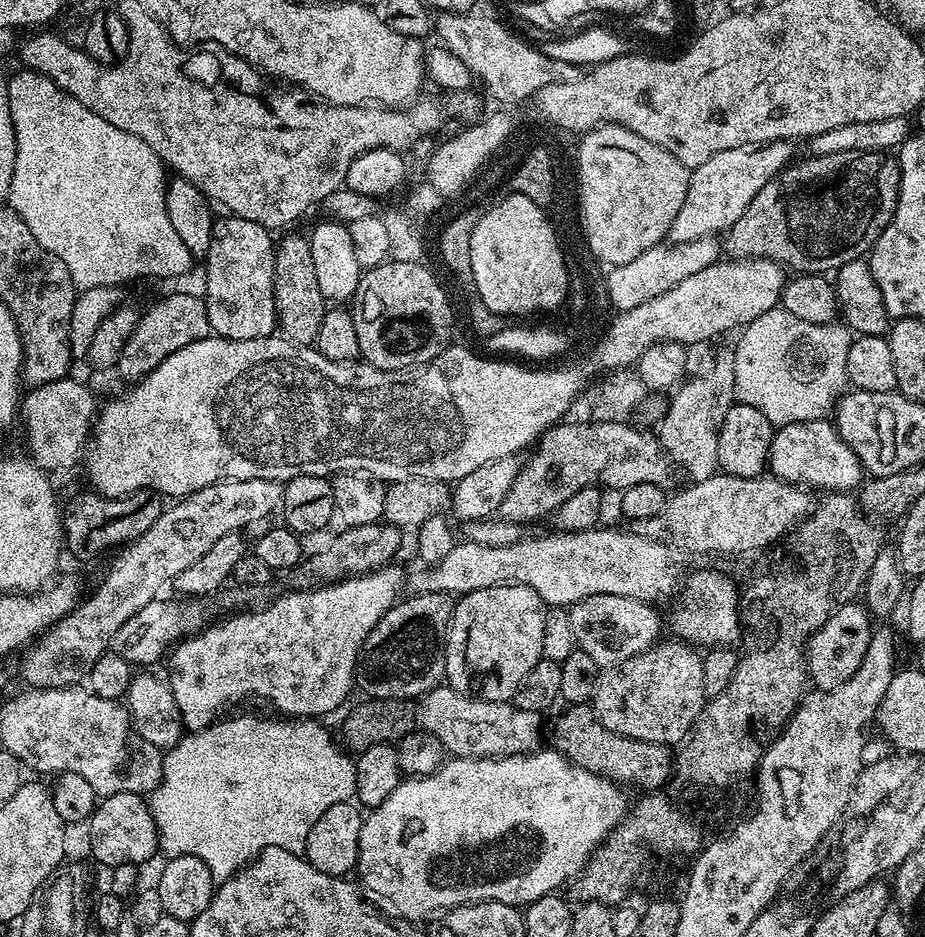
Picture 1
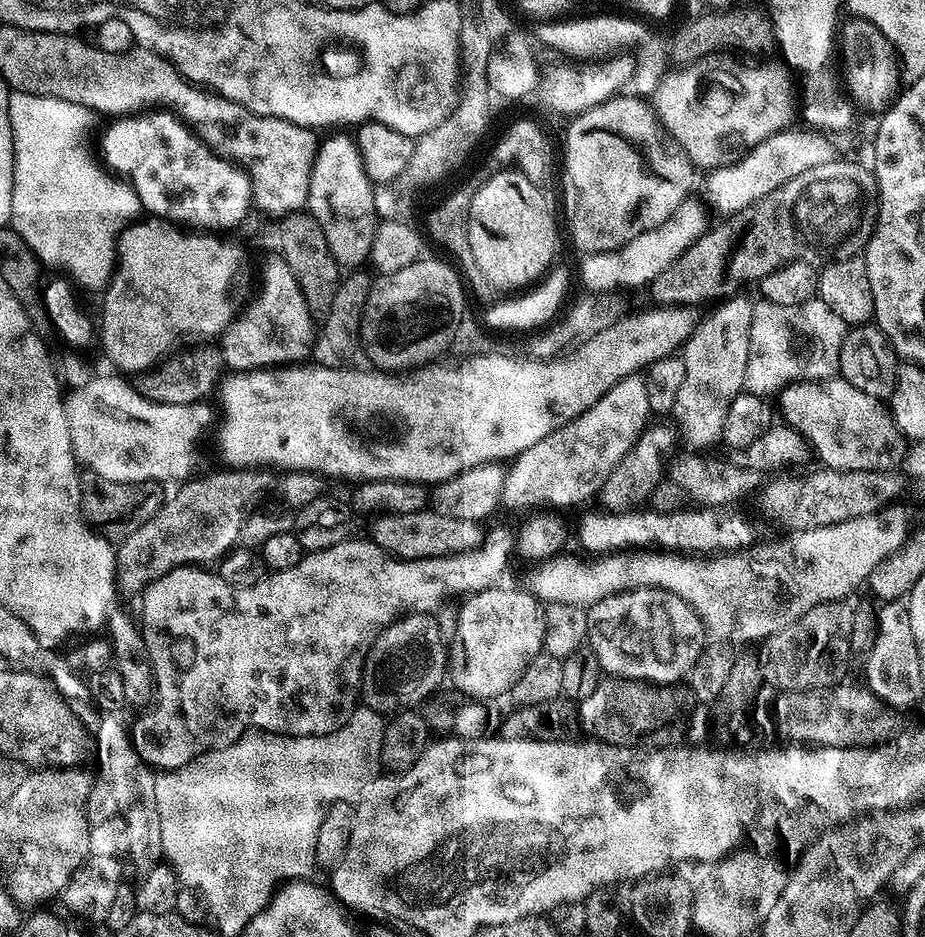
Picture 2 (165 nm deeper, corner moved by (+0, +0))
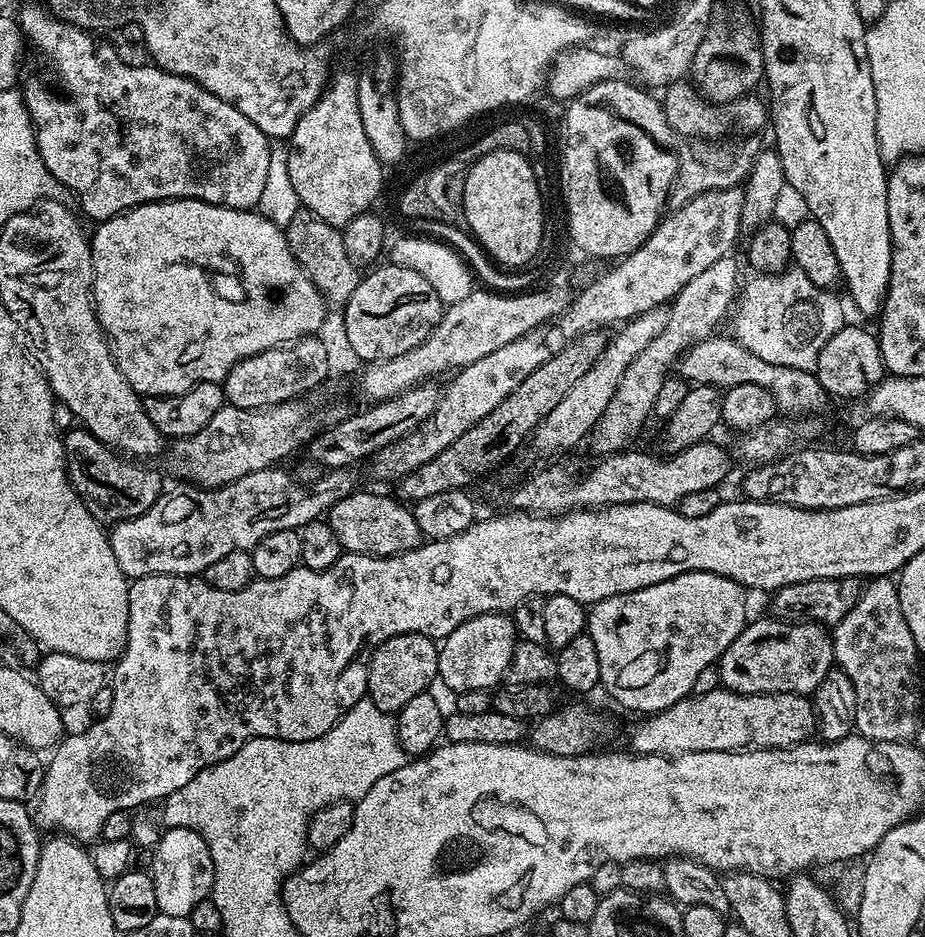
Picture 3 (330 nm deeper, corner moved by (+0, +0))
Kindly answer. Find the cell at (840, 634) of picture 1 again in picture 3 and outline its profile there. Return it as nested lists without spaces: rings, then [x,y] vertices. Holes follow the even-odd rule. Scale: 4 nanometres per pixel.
[[[767,618],[744,625],[720,656],[720,682],[723,687],[741,696],[789,692],[808,696],[834,667],[836,655],[832,649],[832,633],[825,625],[789,622]]]

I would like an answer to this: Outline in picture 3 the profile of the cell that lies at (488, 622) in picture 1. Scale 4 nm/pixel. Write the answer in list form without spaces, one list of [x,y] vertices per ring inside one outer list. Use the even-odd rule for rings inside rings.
[[[491,612],[462,622],[462,626],[445,636],[439,645],[439,683],[444,683],[452,694],[495,689],[505,679],[517,643],[518,633],[511,615]]]

